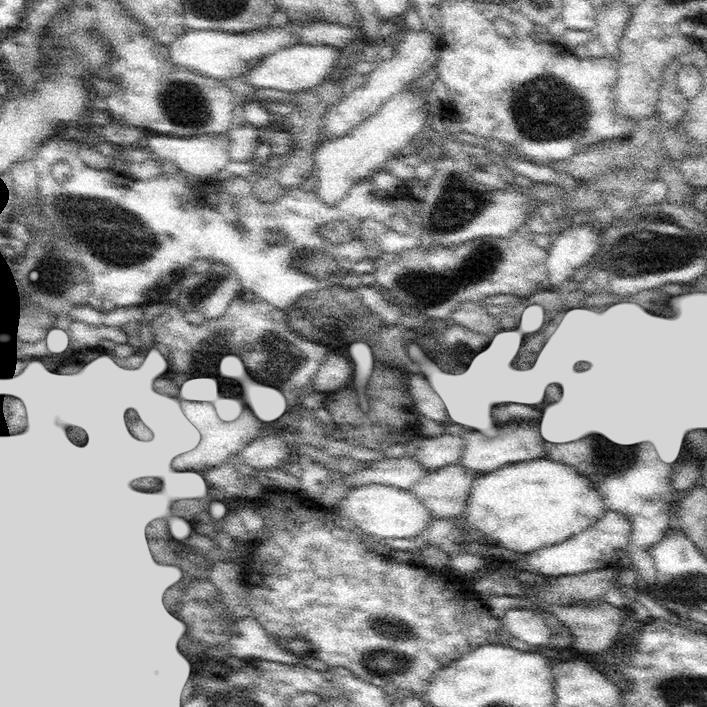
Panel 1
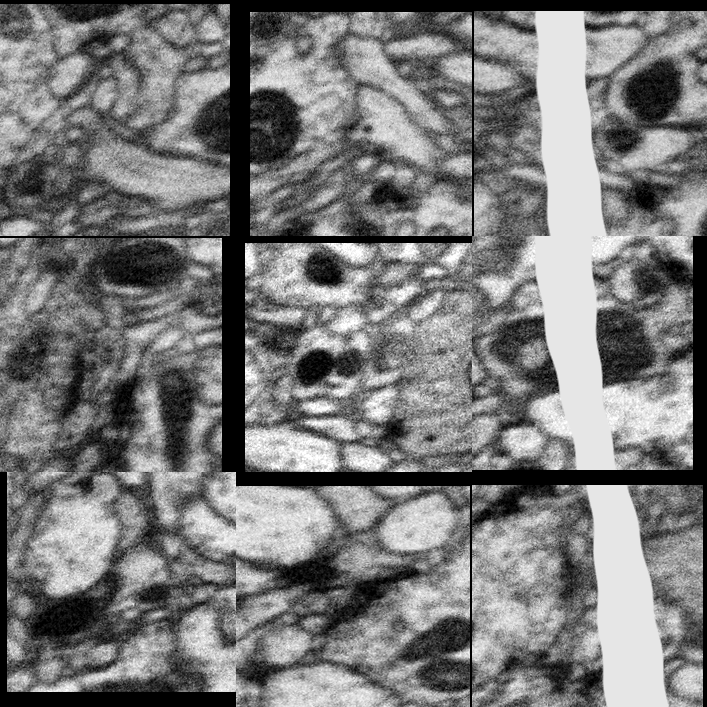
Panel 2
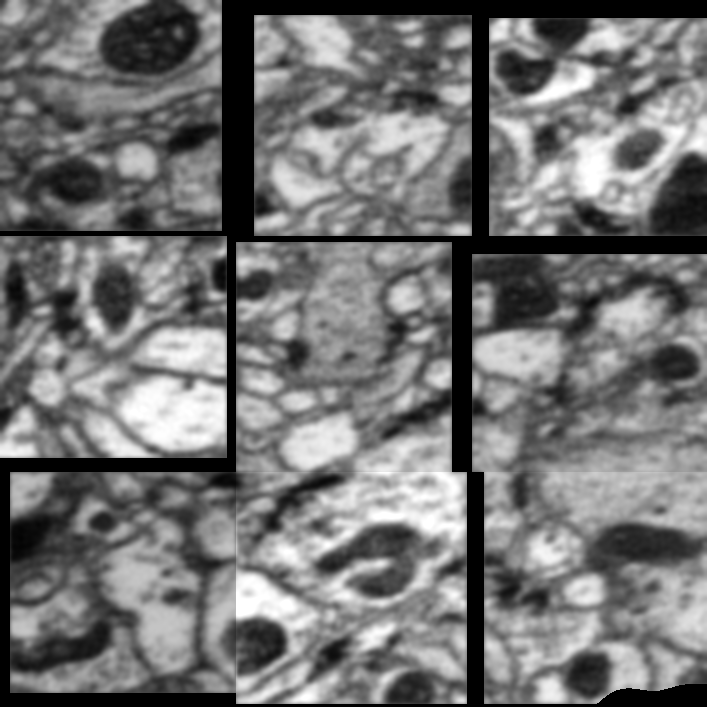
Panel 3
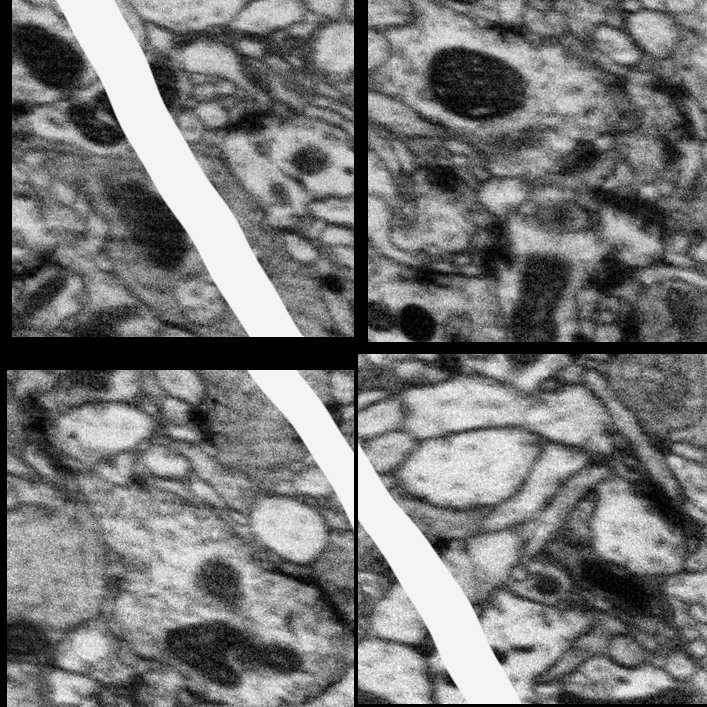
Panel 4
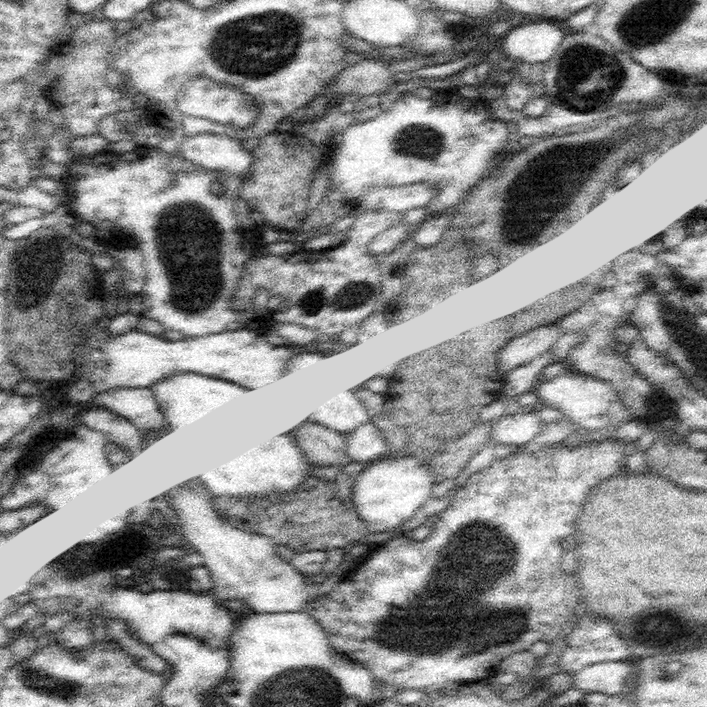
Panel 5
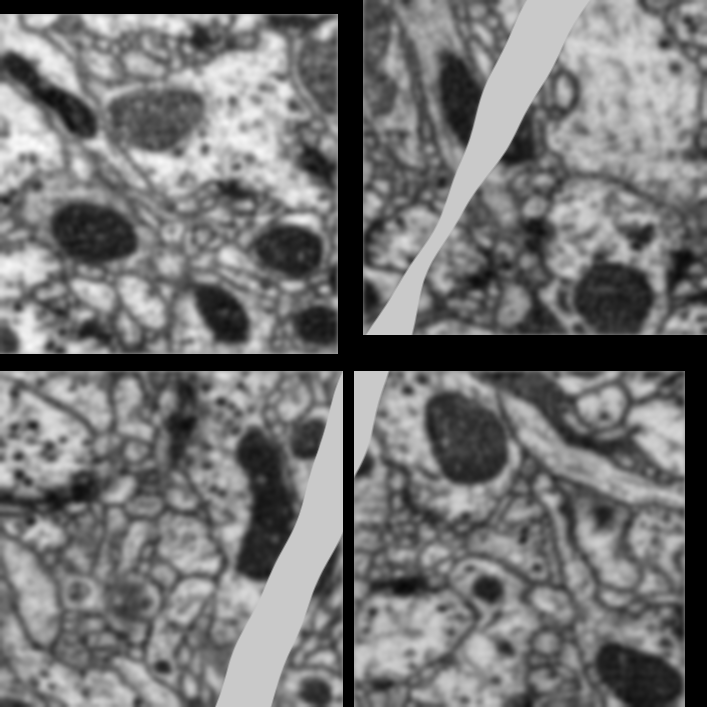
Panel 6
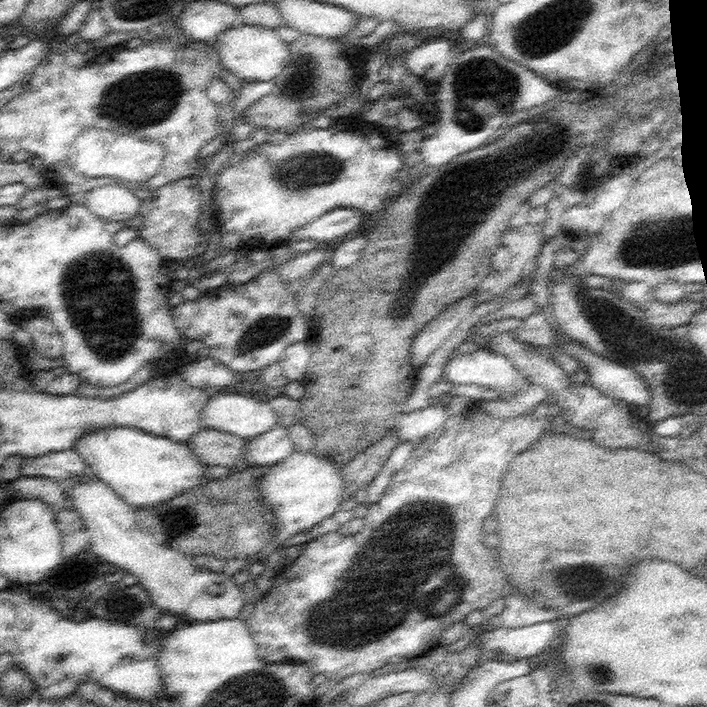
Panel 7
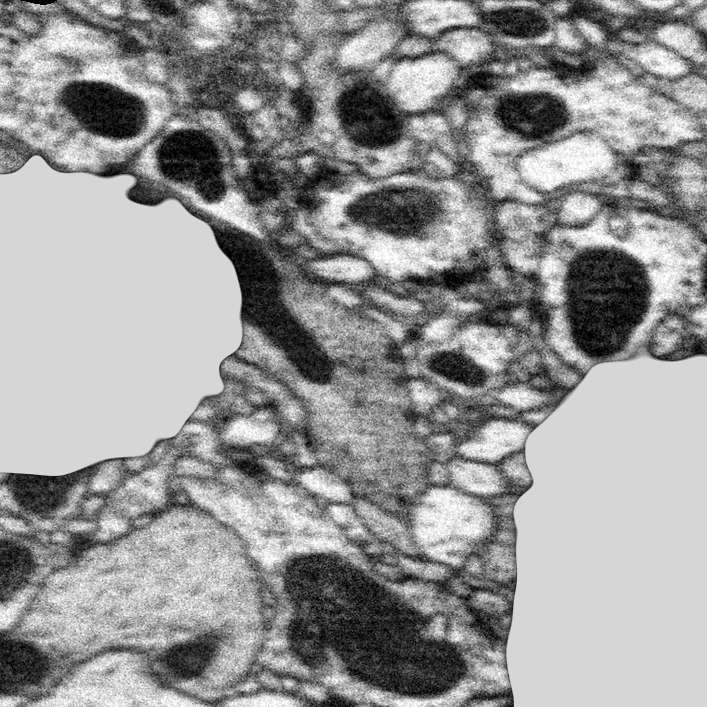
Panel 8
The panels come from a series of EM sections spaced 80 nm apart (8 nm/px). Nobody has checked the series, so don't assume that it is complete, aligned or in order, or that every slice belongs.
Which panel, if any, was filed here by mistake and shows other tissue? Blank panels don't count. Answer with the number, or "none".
6

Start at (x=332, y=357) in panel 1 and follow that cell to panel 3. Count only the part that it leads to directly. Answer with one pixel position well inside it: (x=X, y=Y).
(x=405, y=295)

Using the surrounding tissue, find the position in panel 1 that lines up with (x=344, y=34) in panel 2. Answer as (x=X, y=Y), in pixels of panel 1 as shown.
(x=451, y=18)

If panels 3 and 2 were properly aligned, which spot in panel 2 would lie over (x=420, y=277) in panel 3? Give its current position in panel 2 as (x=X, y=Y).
(x=491, y=345)

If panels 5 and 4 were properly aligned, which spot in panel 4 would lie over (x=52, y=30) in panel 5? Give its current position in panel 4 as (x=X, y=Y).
(x=693, y=76)

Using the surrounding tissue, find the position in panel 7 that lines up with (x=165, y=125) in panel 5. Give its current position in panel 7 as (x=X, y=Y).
(x=62, y=188)

